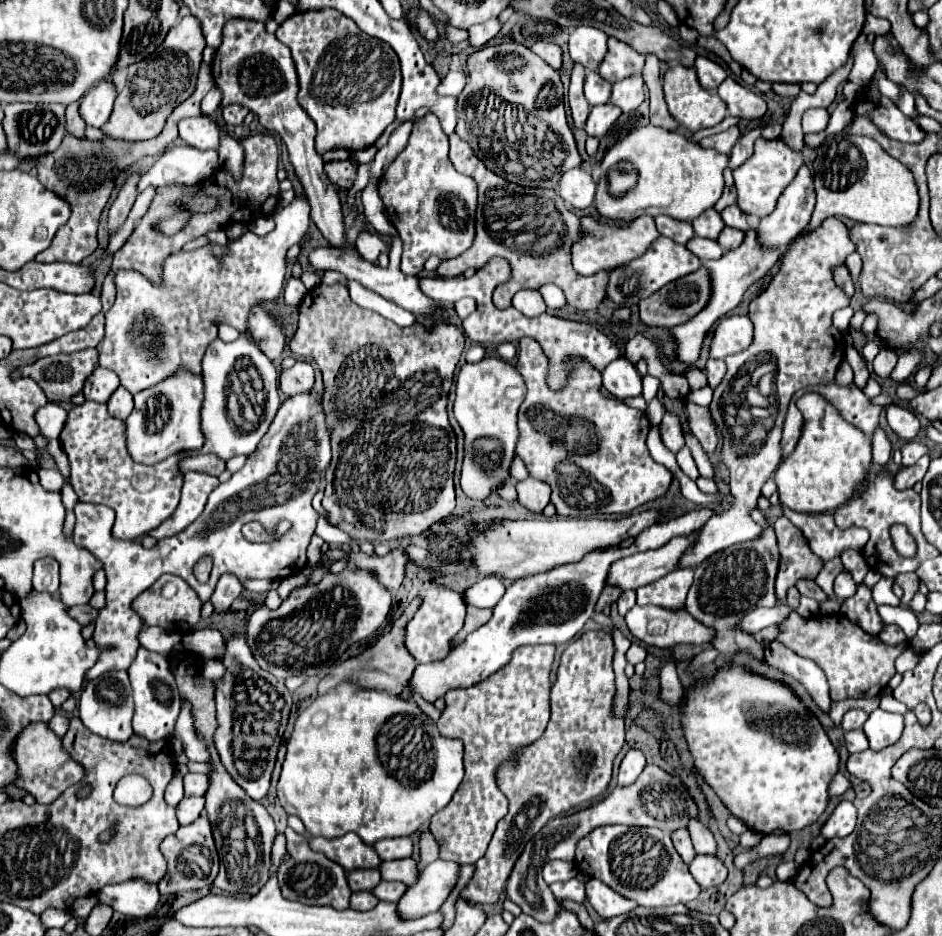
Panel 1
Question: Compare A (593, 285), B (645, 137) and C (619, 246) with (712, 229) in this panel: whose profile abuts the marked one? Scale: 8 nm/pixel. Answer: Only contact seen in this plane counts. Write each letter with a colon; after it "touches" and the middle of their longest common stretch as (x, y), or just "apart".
A: apart
B: touches (702, 213)
C: apart

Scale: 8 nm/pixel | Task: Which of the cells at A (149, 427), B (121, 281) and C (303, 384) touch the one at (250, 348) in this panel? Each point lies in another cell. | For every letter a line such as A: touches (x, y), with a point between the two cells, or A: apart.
A: touches (201, 412)
B: touches (204, 353)
C: touches (278, 387)

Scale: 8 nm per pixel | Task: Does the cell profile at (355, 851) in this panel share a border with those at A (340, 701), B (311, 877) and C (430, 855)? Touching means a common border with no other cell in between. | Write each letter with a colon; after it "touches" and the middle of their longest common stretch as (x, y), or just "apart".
A: touches (342, 835)
B: touches (326, 856)
C: apart

